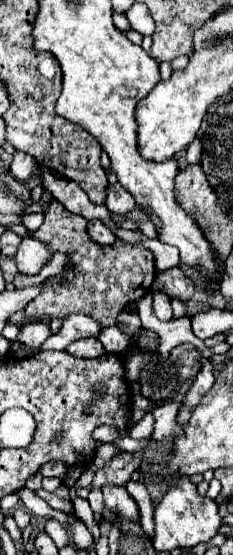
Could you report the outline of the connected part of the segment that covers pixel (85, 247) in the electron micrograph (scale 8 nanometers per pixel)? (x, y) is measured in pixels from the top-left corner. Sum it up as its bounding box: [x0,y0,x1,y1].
[30,200,156,326]

